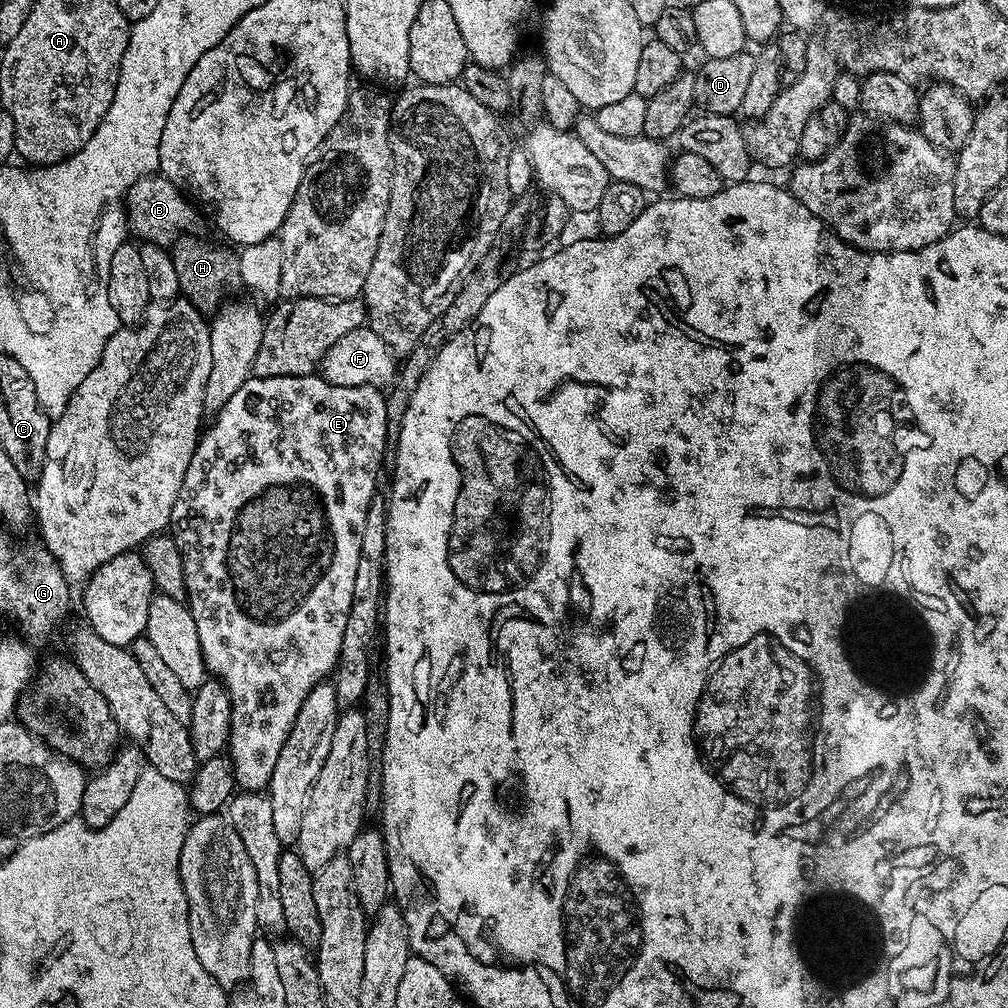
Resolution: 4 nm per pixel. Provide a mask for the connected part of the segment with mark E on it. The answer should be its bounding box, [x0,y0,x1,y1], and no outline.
[170,373,387,792]

